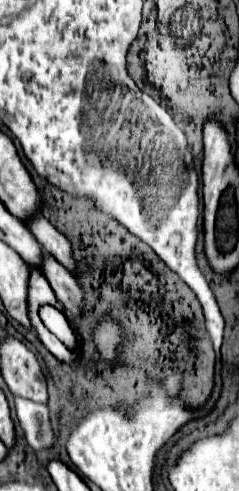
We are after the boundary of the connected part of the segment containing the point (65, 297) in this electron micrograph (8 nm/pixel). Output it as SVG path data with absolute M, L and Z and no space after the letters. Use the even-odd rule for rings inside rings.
M42 252L42 274L46 276L46 280L50 282L54 294L58 296L60 304L72 312L78 314L80 306L82 306L82 298L84 292L82 288L76 284L76 278L50 254Z

